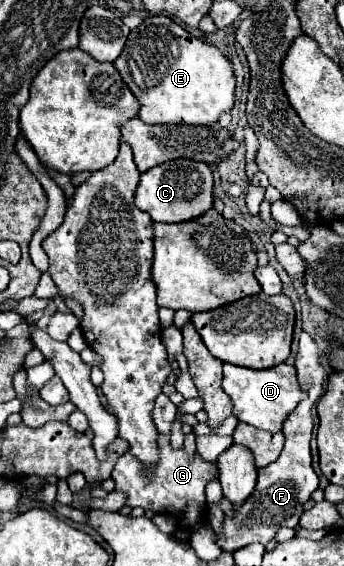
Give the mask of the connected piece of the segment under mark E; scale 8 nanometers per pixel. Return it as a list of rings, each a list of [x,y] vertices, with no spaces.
[[[150,16],[132,30],[114,66],[138,98],[138,118],[146,124],[212,126],[234,106],[232,64],[218,48],[194,38],[168,16]]]

